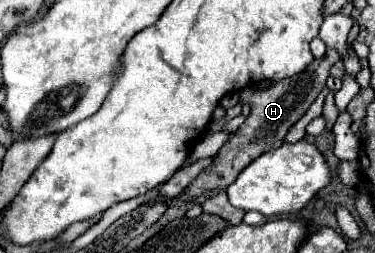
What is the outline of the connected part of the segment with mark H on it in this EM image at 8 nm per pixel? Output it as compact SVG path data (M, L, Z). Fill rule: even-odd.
M332 49L326 51L326 55L322 59L314 59L310 63L310 67L304 73L298 73L284 81L274 83L270 89L264 91L250 91L246 89L242 93L242 99L250 99L250 107L252 113L246 117L246 121L234 131L230 133L228 141L222 145L222 149L216 153L214 161L210 167L206 167L184 191L182 197L178 197L180 203L188 203L188 201L196 201L200 195L204 195L206 191L216 191L216 189L226 189L234 177L256 157L260 157L260 153L266 153L270 149L276 149L284 143L284 137L288 133L288 129L308 111L308 107L314 103L314 99L318 97L318 93L324 89L326 79L328 79L328 71L330 67L340 59L340 55Z

